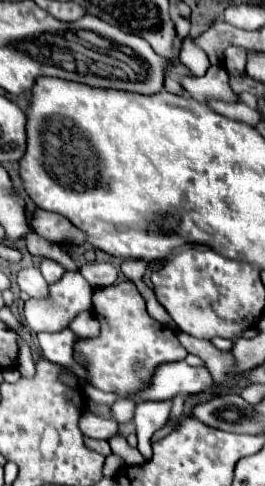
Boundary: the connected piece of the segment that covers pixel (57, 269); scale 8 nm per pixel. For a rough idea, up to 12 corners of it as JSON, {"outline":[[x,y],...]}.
{"outline":[[52,259],[40,261],[40,273],[46,283],[56,283],[64,267]]}

